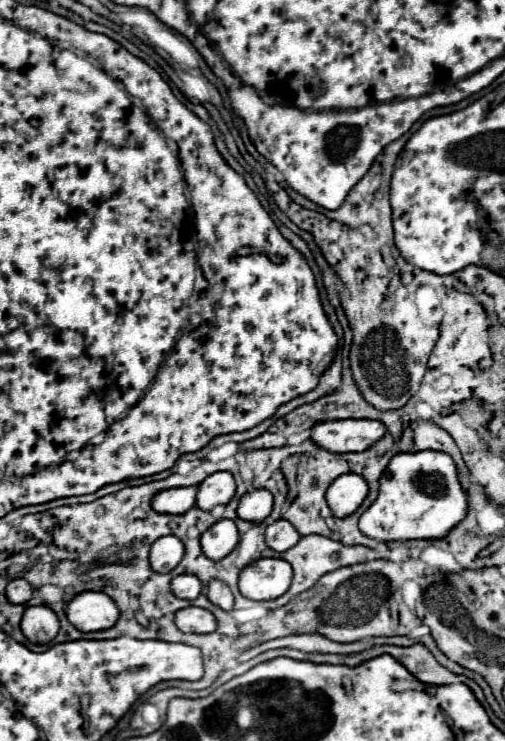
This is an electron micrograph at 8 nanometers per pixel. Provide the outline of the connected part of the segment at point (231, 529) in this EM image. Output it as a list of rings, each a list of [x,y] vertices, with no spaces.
[[[221,519],[201,535],[201,549],[211,561],[221,561],[239,543],[237,527],[231,519]]]

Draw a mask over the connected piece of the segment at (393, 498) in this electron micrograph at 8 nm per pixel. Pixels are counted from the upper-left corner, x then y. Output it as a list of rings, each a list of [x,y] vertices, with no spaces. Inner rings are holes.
[[[441,451],[397,453],[379,479],[375,503],[361,515],[359,529],[379,541],[445,537],[467,513],[467,495],[457,481],[453,459]]]

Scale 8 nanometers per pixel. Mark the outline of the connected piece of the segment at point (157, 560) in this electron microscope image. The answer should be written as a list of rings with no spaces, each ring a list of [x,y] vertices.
[[[167,535],[151,545],[149,563],[155,573],[169,573],[179,565],[181,557],[183,557],[183,543],[175,535]]]

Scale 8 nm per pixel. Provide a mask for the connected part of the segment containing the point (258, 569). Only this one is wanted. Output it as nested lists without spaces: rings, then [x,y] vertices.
[[[259,559],[239,575],[239,591],[247,599],[267,601],[281,597],[293,579],[293,569],[283,559]]]

